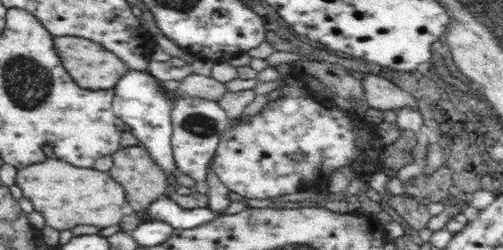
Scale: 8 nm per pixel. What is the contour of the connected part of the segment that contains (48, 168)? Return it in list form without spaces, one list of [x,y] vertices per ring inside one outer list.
[[[46,159],[44,163],[20,169],[16,176],[16,184],[34,203],[34,209],[44,215],[46,225],[64,231],[76,225],[94,225],[94,227],[110,227],[122,221],[122,205],[124,189],[106,173],[96,169],[72,167],[58,159]]]

